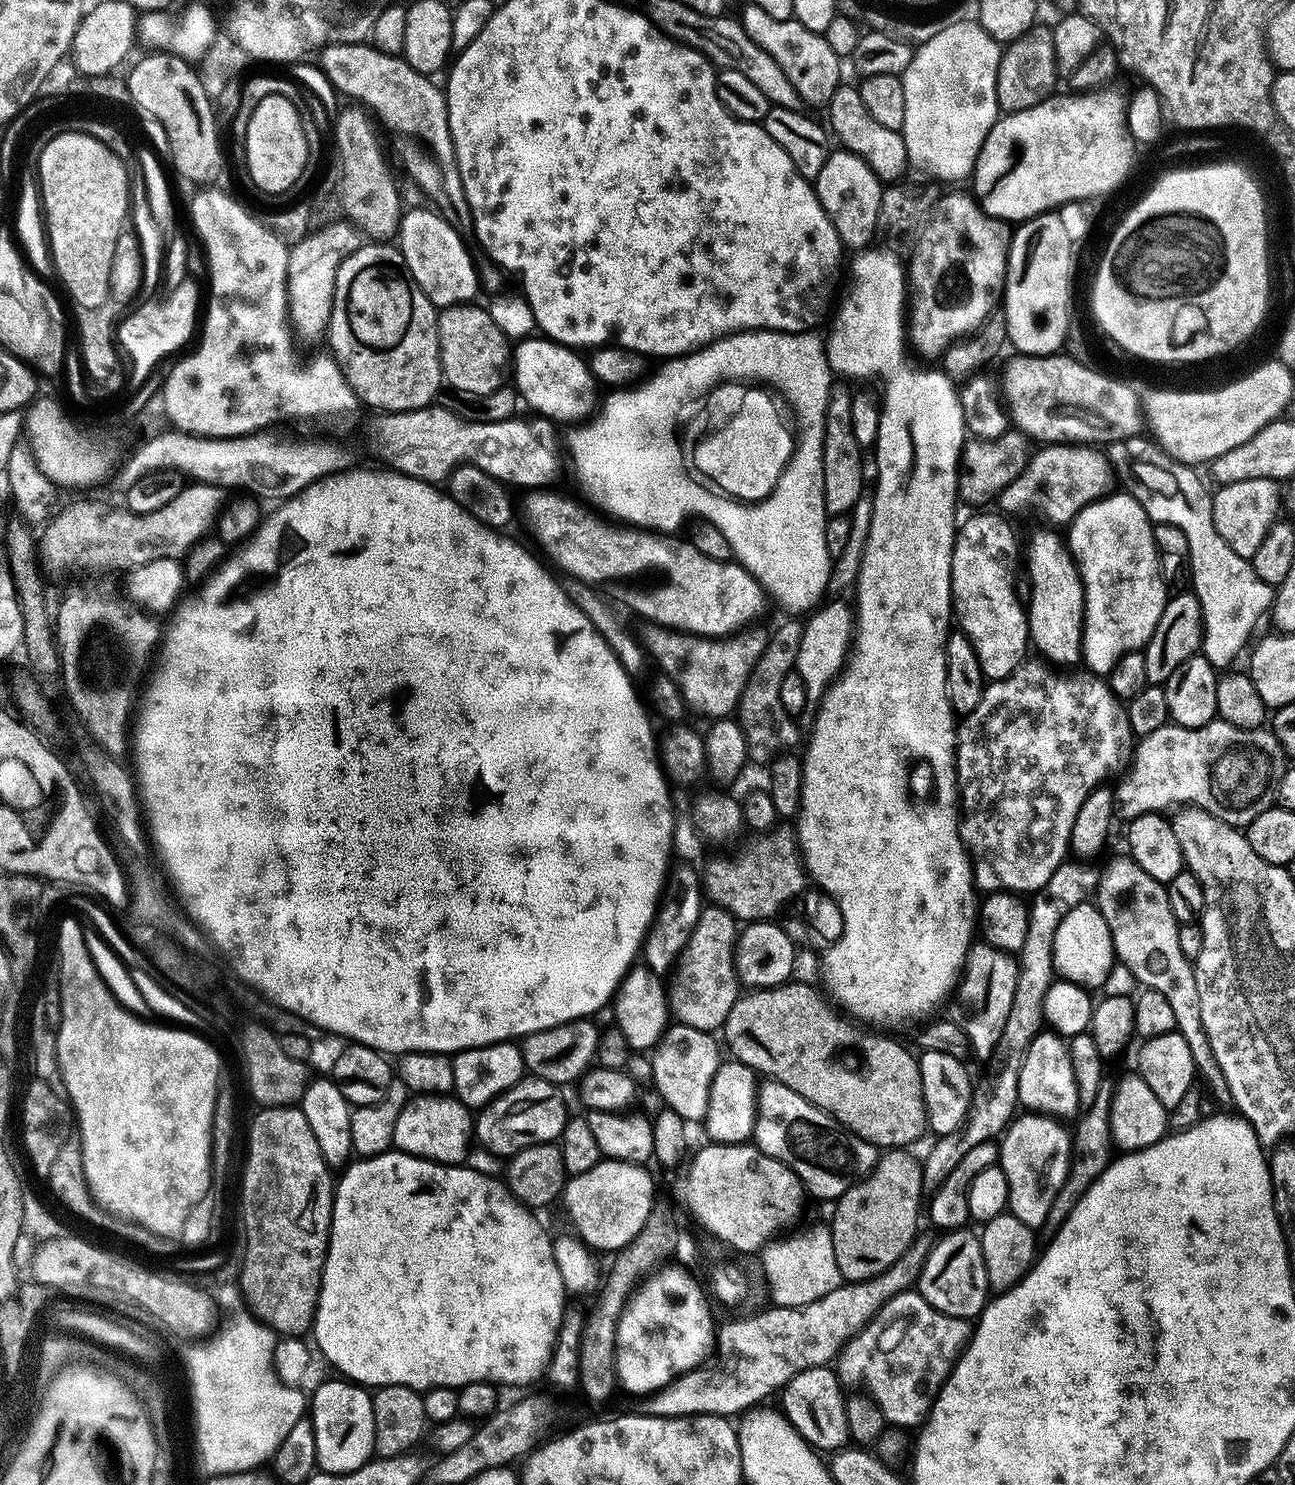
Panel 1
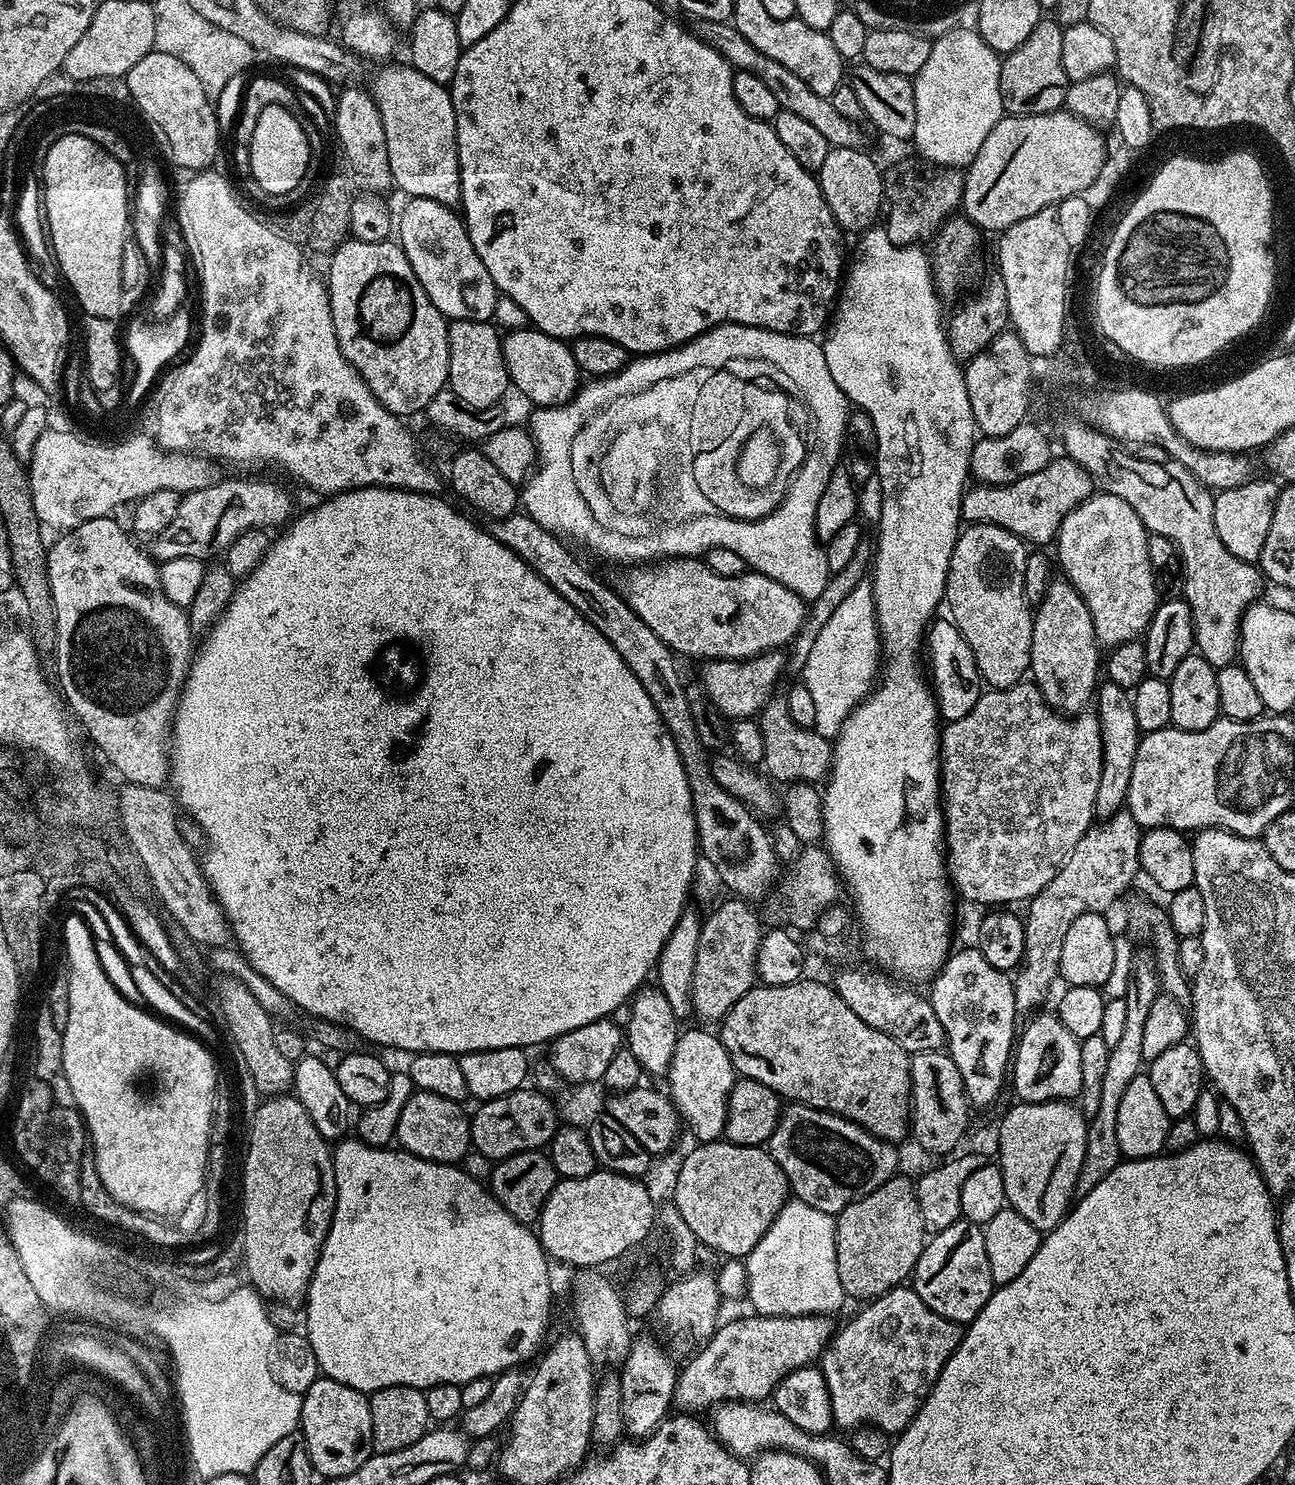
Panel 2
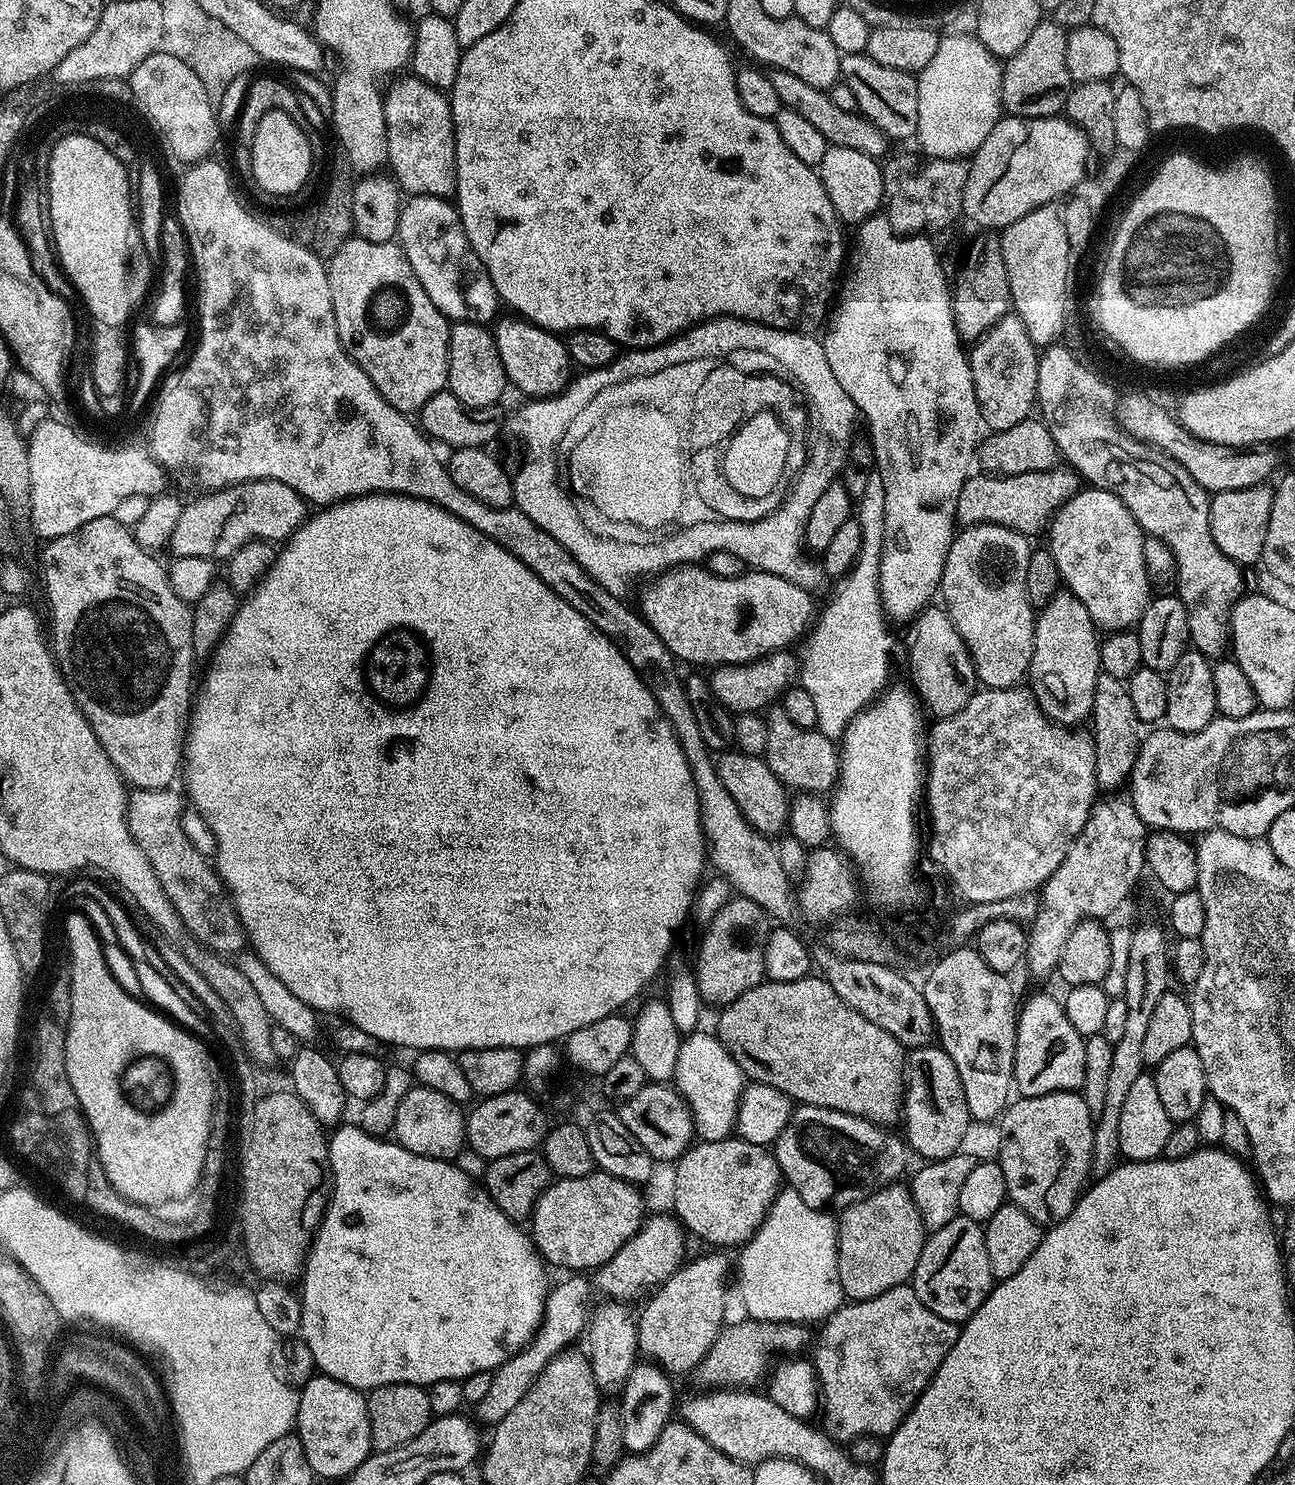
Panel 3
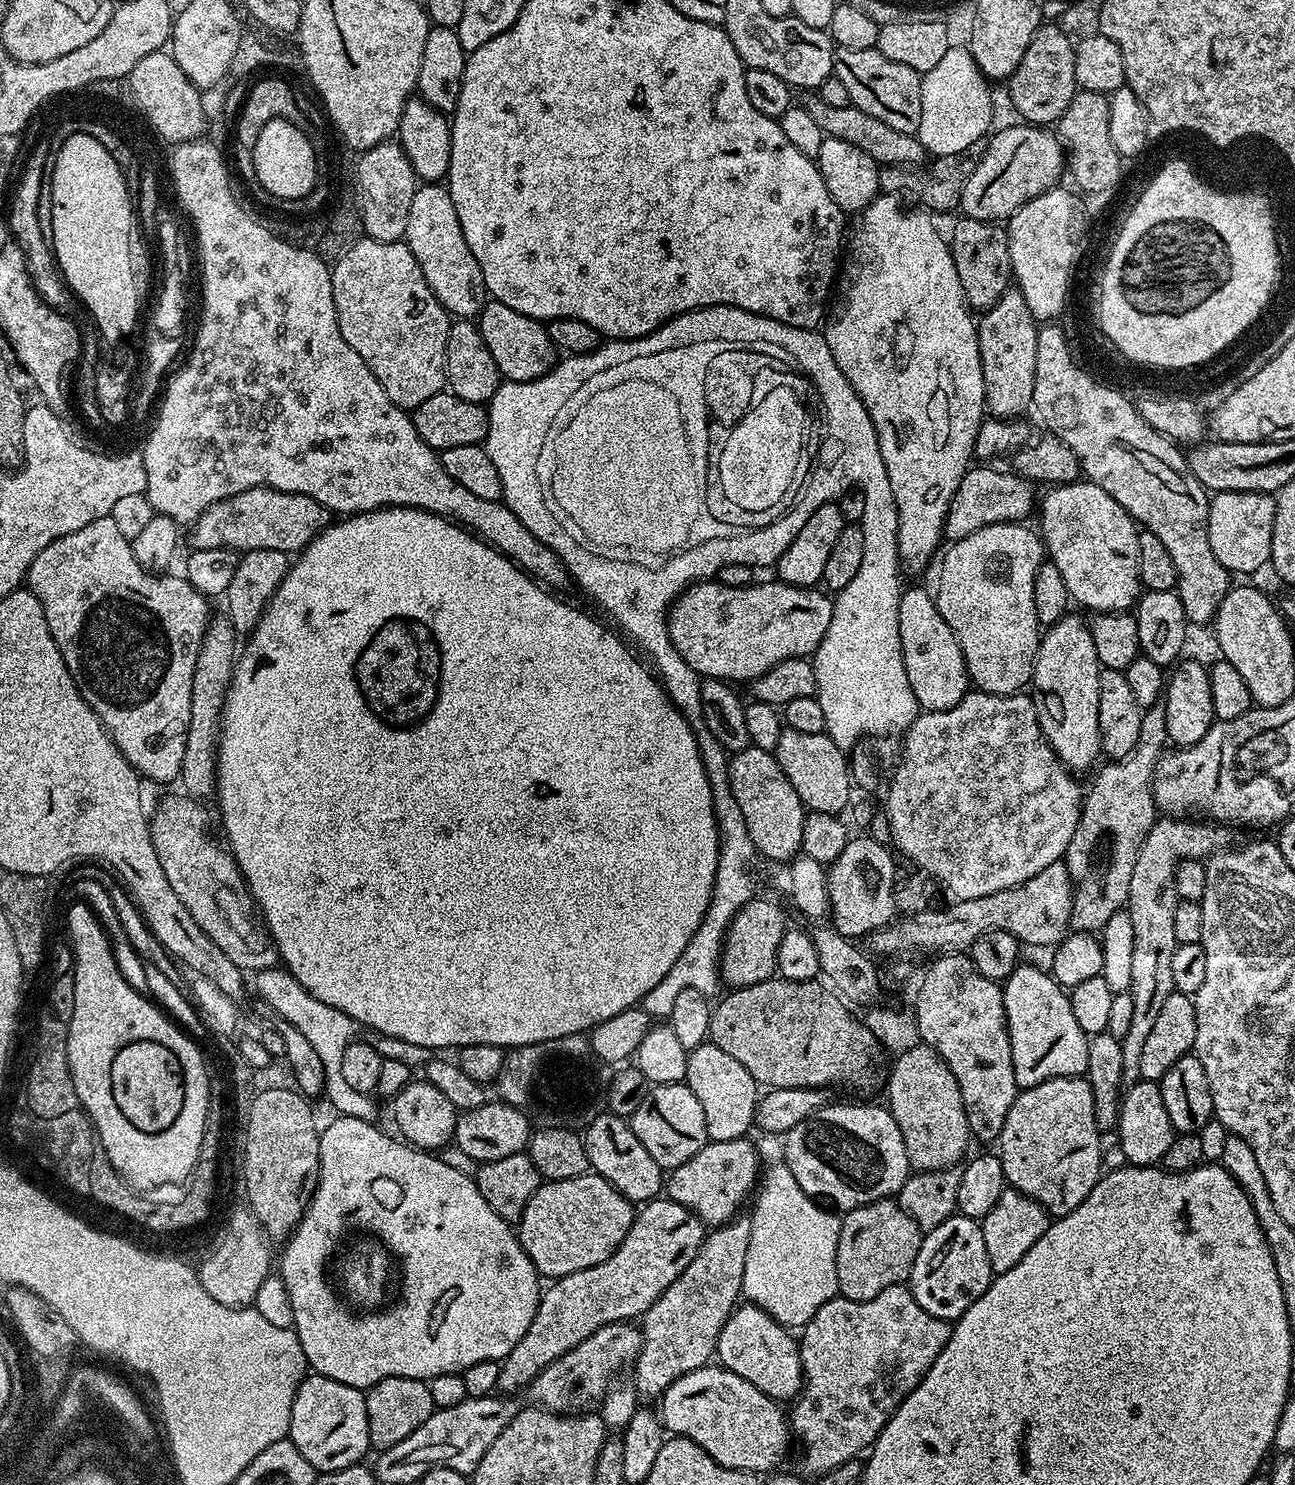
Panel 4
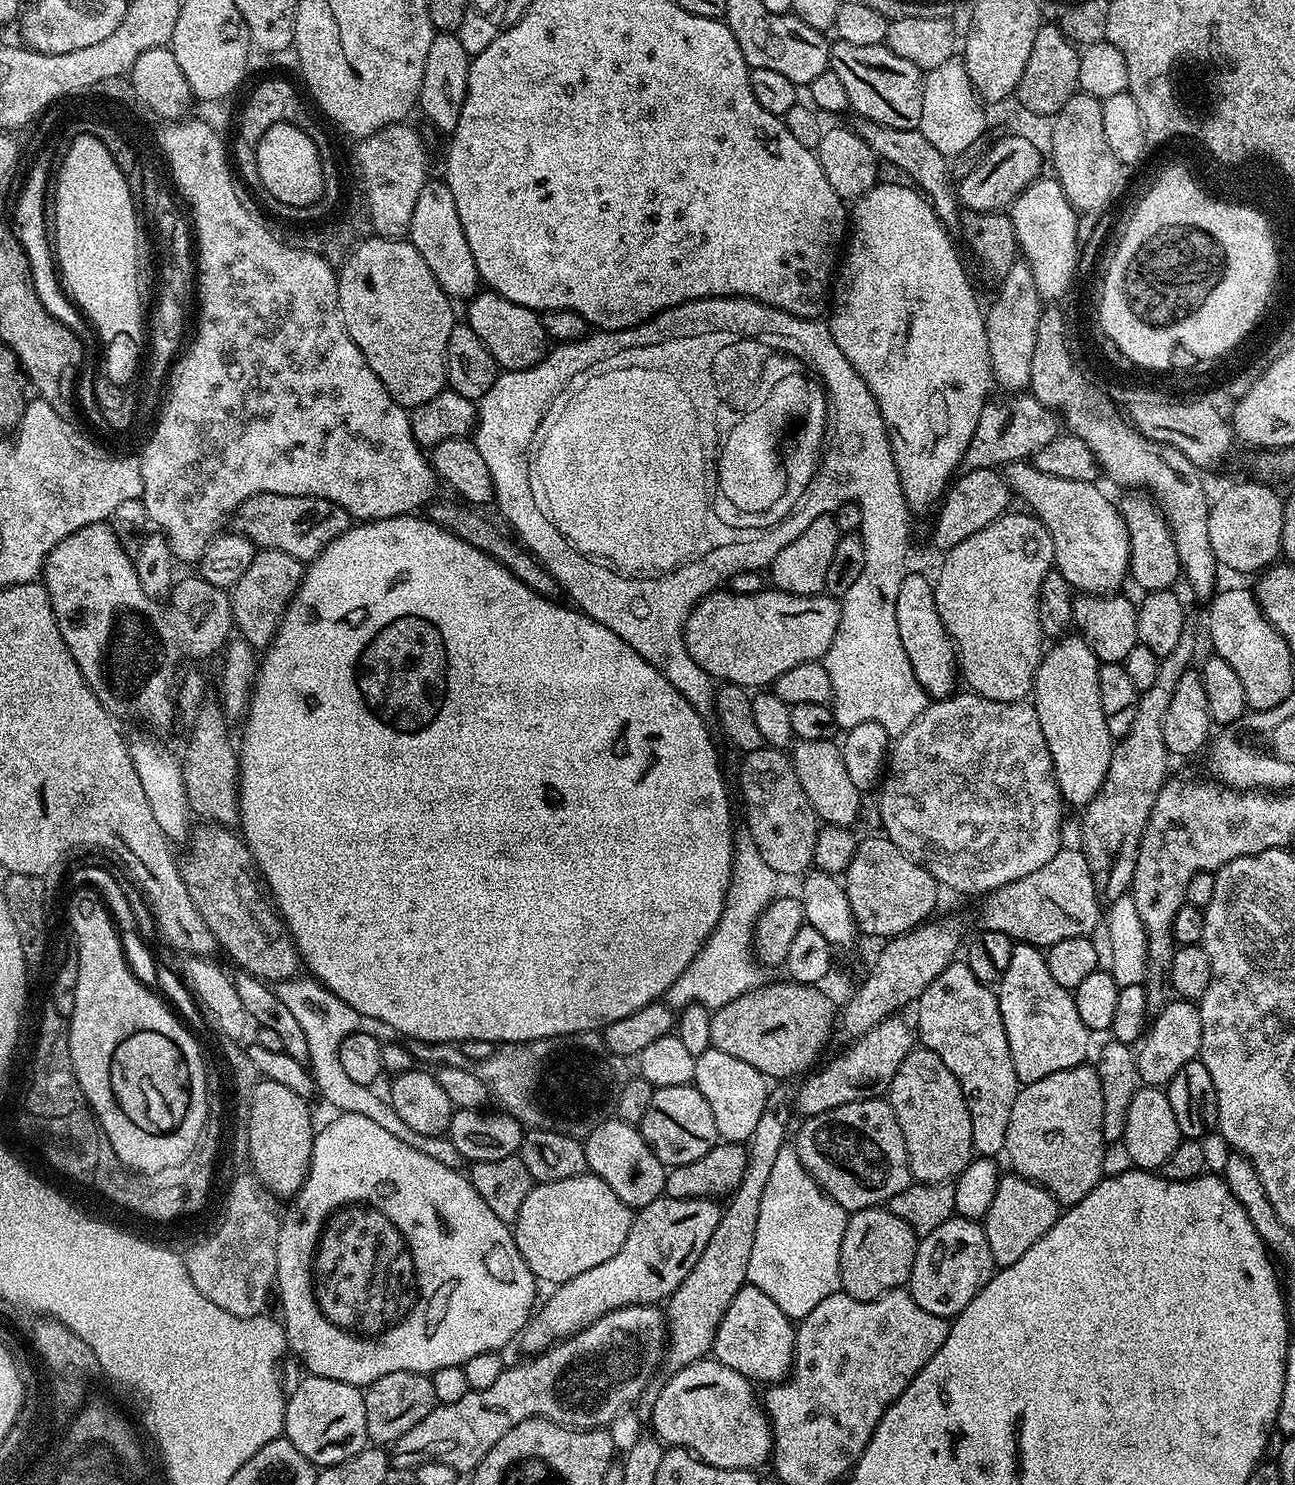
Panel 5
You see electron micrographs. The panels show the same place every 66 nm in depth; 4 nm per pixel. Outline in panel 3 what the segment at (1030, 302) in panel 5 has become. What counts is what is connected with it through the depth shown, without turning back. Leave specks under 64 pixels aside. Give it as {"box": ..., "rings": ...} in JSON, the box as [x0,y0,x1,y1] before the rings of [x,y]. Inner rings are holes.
{"box":[969,312,1038,431],"rings":[[[1014,312],[1005,314],[973,343],[969,351],[971,378],[974,379],[981,423],[989,431],[1008,430],[1031,415],[1030,410],[1033,411],[1036,404],[1038,360],[1038,346],[1026,332],[1020,316]]]}

